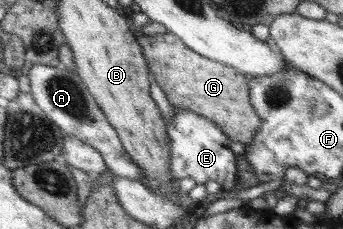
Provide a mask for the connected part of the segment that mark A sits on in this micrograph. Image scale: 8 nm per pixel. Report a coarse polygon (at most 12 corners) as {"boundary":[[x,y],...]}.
{"boundary":[[35,64],[37,106],[108,170],[145,178],[76,70]]}

